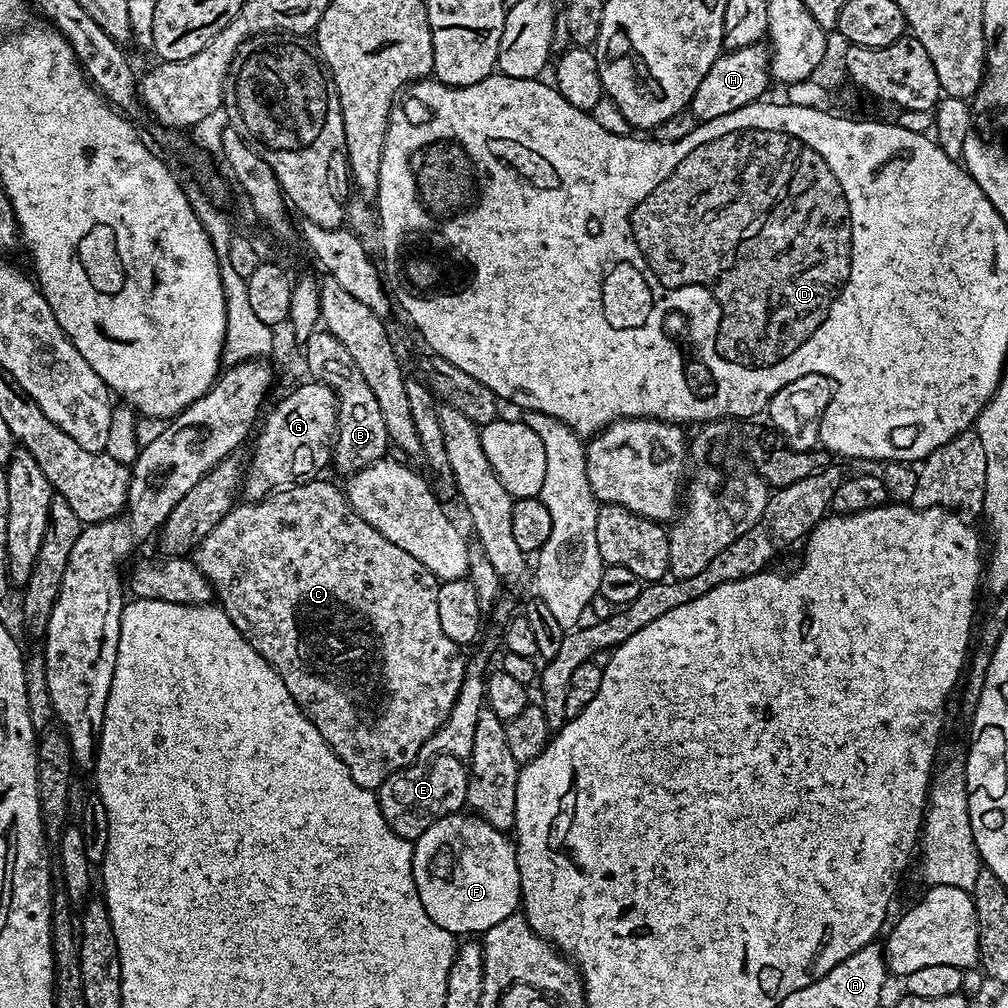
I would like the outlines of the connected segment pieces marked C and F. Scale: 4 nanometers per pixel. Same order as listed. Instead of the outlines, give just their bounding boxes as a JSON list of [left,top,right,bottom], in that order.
[[194,478,466,789],[412,814,521,934]]

